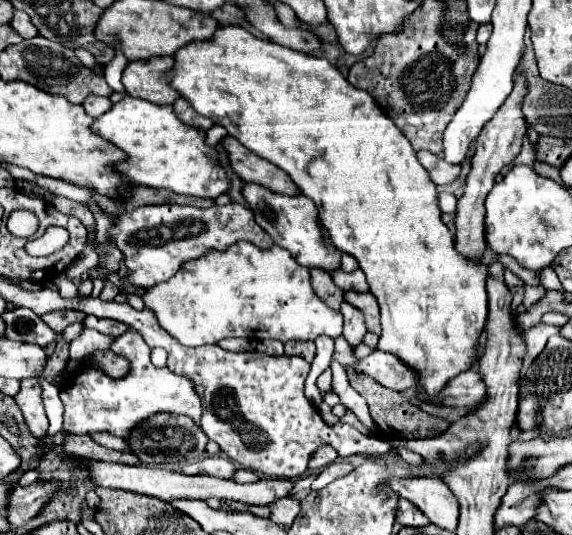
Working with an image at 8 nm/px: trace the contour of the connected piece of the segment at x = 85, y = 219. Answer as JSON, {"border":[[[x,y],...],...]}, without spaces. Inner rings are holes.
{"border":[[[56,196],[56,200],[54,200],[52,204],[54,204],[60,212],[76,216],[76,218],[86,226],[88,234],[94,234],[94,232],[96,232],[94,216],[92,216],[92,212],[88,210],[88,206],[84,206],[84,204],[80,204],[80,202],[74,202],[74,200],[68,200],[68,198],[64,198],[64,196]]]}

